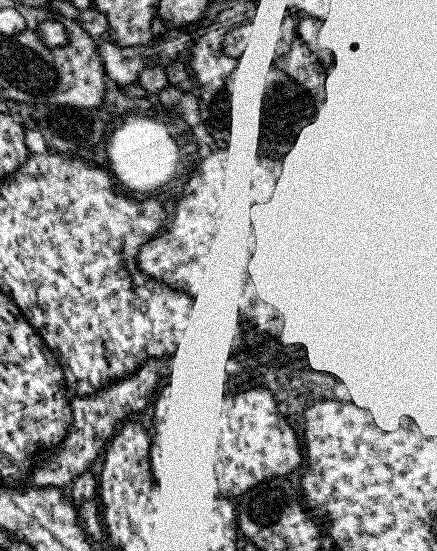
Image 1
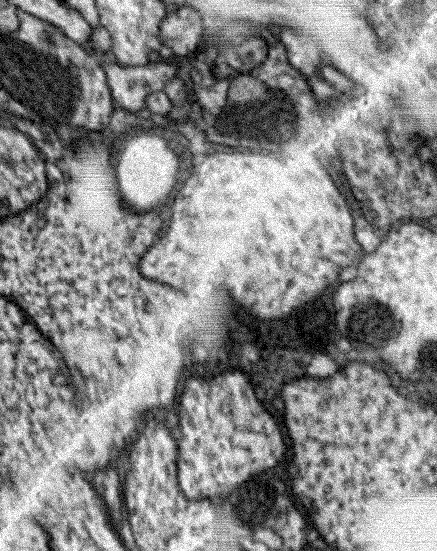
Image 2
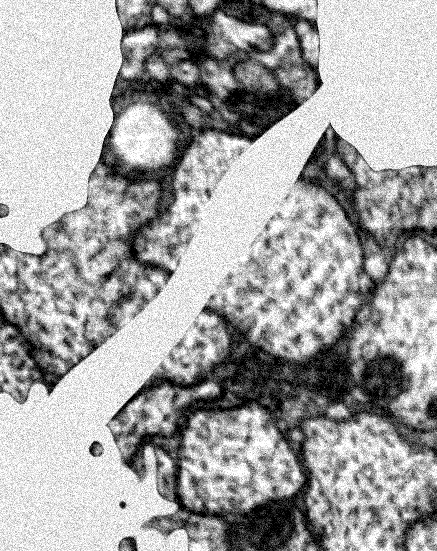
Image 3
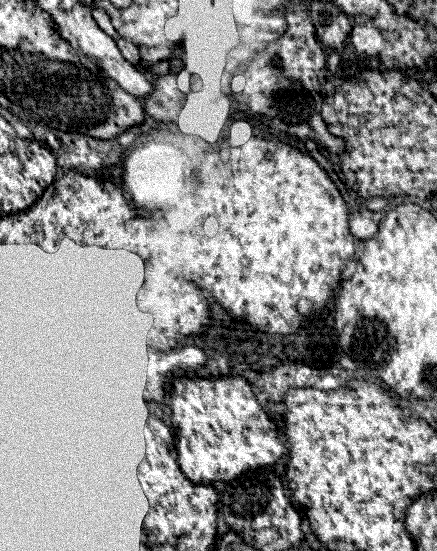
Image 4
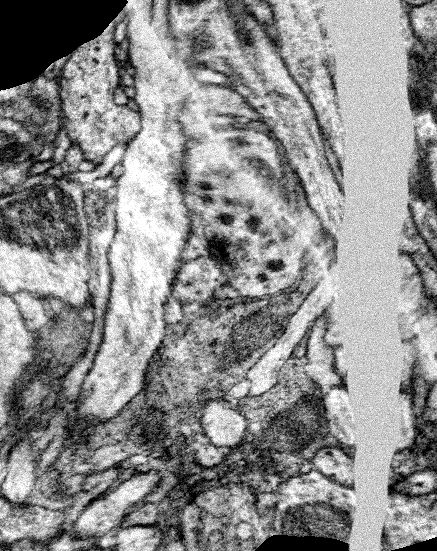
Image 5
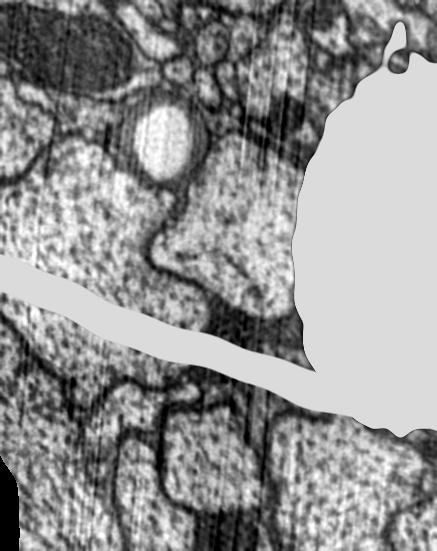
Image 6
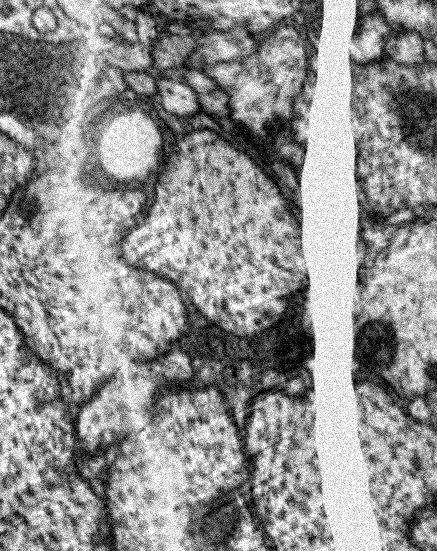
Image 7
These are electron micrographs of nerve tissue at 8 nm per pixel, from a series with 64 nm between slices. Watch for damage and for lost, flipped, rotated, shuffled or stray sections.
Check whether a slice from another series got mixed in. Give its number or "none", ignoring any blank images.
5

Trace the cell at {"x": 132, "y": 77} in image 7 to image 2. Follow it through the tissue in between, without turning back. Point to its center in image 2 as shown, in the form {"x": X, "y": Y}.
{"x": 128, "y": 86}

